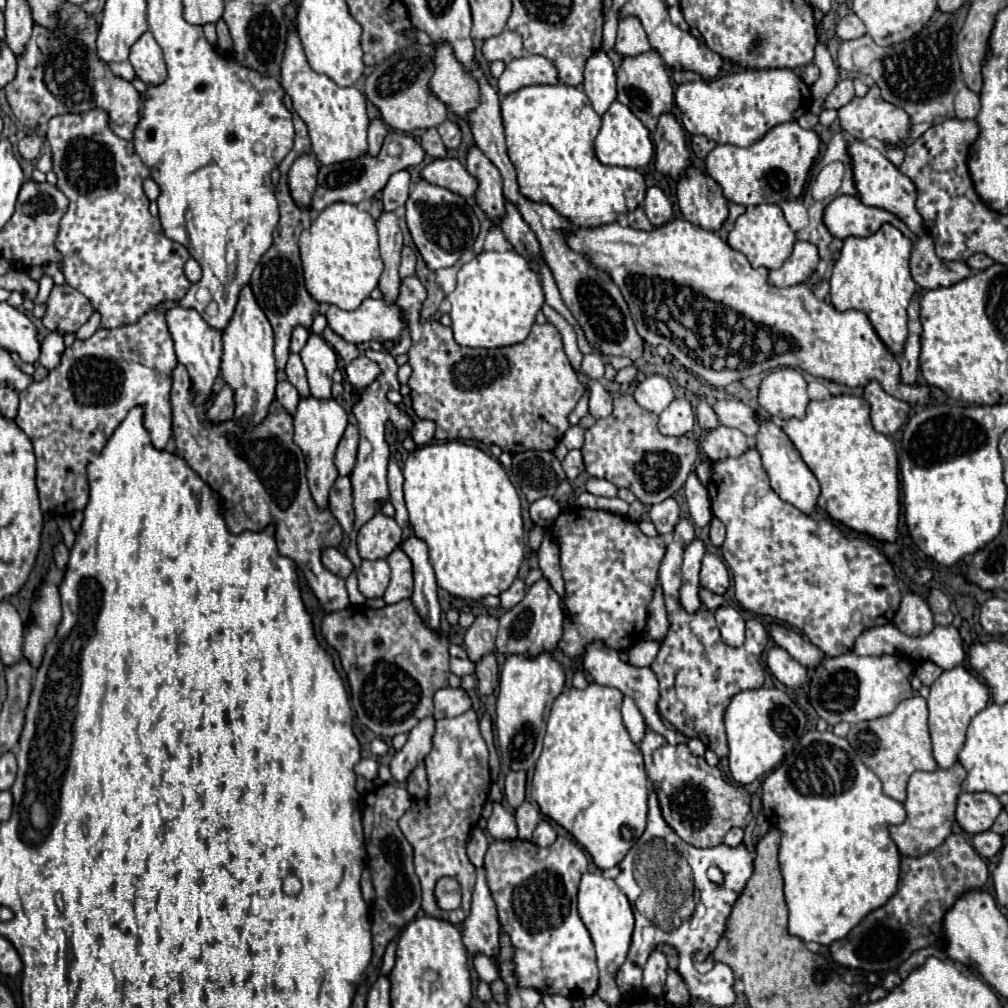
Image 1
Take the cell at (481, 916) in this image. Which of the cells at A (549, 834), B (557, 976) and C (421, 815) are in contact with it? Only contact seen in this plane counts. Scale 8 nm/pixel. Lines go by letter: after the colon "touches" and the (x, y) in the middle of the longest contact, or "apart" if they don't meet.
A: apart
B: touches (492, 897)
C: touches (471, 896)

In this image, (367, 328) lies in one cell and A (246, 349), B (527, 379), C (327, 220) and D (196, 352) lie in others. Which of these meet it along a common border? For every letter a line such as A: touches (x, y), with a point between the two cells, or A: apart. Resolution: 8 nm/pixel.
A: apart
B: touches (404, 320)
C: touches (349, 309)
D: apart

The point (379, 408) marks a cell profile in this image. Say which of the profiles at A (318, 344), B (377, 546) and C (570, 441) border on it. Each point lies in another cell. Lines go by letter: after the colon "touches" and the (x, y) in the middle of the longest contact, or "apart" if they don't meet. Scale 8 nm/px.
A: apart
B: touches (367, 520)
C: apart

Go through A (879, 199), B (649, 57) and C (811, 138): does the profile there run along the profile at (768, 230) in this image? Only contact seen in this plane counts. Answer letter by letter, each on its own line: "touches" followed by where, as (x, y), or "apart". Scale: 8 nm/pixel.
A: apart
B: apart
C: touches (763, 202)

